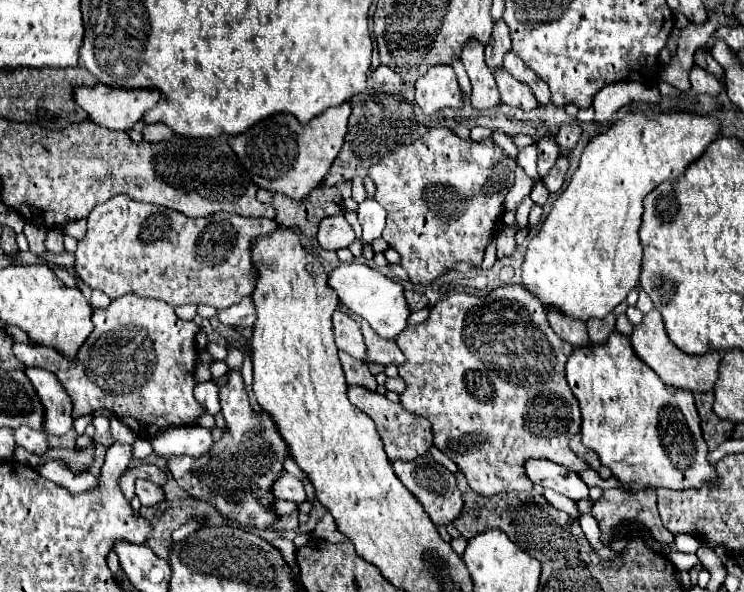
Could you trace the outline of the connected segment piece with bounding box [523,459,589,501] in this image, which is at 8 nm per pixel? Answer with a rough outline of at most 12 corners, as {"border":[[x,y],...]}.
{"border":[[527,459],[525,475],[573,501],[589,497],[577,473],[547,459]]}

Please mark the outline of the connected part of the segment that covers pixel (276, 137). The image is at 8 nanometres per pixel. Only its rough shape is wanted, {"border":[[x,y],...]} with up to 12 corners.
{"border":[[351,103],[275,115],[229,143],[257,187],[303,201],[343,147]]}

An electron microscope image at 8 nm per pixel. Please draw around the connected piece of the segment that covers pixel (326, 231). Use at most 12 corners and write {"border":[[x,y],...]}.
{"border":[[343,212],[324,218],[321,249],[348,248],[355,233]]}

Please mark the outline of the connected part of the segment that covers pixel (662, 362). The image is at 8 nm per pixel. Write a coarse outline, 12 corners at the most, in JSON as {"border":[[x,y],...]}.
{"border":[[659,311],[633,329],[631,347],[663,383],[713,391],[719,351],[679,351]]}

